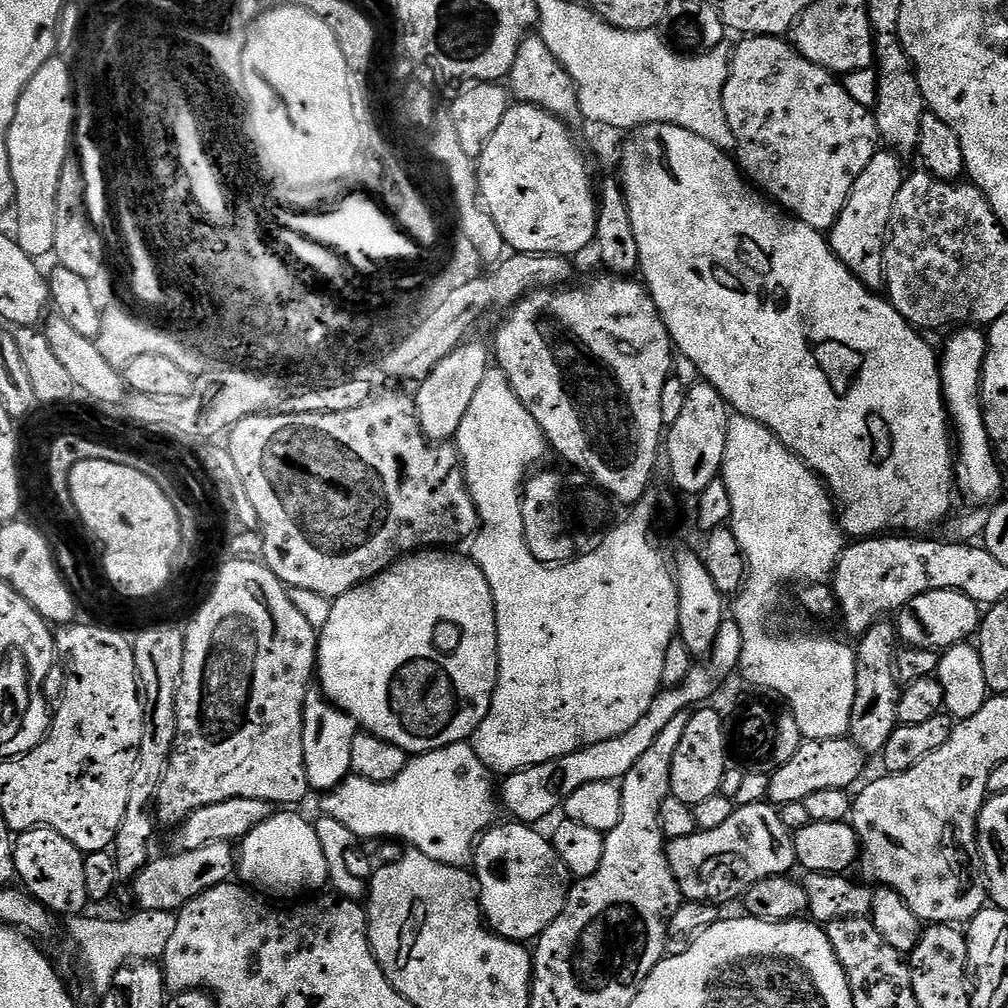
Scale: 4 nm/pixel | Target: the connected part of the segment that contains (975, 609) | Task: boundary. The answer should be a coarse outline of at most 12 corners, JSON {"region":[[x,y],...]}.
{"region":[[930,590],[894,623],[907,647],[947,650],[980,631],[981,605]]}

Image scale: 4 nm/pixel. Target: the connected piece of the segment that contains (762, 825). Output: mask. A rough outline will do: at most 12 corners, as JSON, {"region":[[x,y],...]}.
{"region":[[767,801],[667,843],[687,900],[723,904],[797,867]]}

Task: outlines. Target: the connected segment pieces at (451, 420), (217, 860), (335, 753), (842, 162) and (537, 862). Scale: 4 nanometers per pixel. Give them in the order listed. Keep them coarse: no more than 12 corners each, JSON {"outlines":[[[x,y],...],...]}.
{"outlines":[[[465,339],[419,381],[416,417],[433,442],[453,439],[490,367]],[[232,844],[149,859],[130,887],[142,912],[185,908],[225,883]],[[323,691],[304,703],[309,789],[350,775],[356,720]],[[787,39],[722,94],[743,175],[827,233],[881,147],[873,109]],[[527,824],[474,845],[491,931],[532,942],[566,906],[568,867]]]}

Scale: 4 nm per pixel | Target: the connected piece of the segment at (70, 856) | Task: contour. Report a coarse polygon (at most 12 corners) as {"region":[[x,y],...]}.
{"region":[[53,828],[15,837],[23,891],[49,913],[81,915],[85,853]]}

